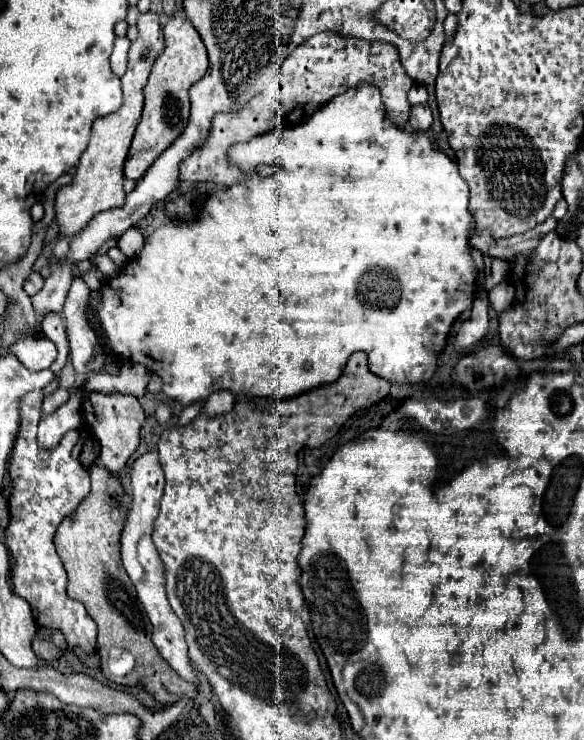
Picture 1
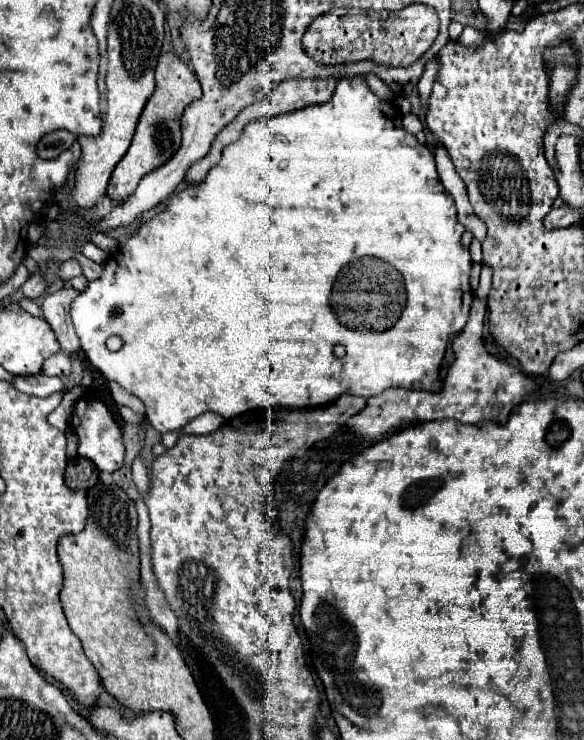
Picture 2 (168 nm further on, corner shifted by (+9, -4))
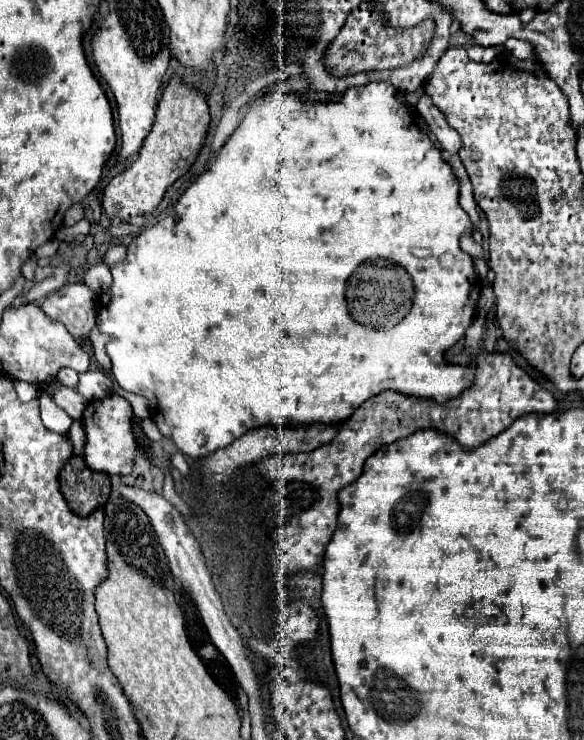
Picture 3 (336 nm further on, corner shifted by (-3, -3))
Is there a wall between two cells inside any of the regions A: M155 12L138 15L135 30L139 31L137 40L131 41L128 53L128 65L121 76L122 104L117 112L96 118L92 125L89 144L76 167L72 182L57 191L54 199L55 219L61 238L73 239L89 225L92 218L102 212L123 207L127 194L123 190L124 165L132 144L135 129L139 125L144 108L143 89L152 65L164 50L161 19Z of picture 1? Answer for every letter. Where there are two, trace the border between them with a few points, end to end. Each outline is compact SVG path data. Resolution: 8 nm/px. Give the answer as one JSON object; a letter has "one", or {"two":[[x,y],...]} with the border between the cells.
{"A":"one"}

